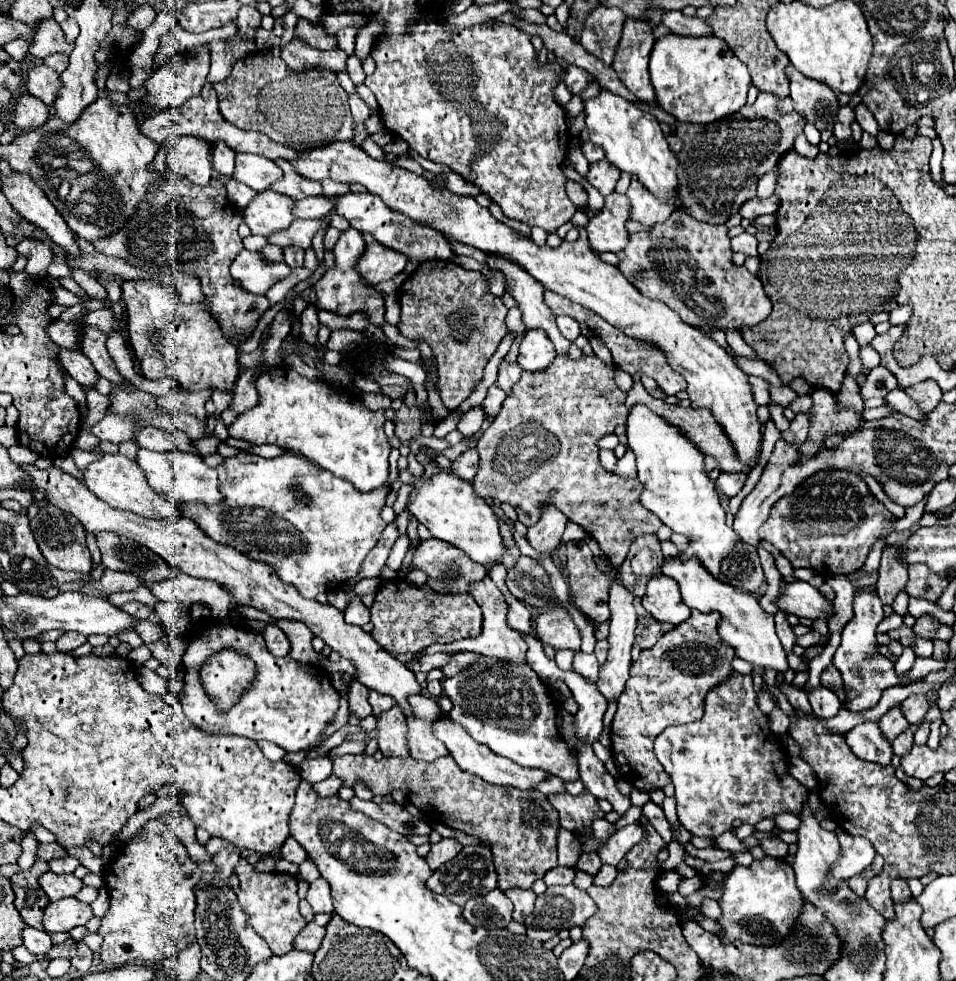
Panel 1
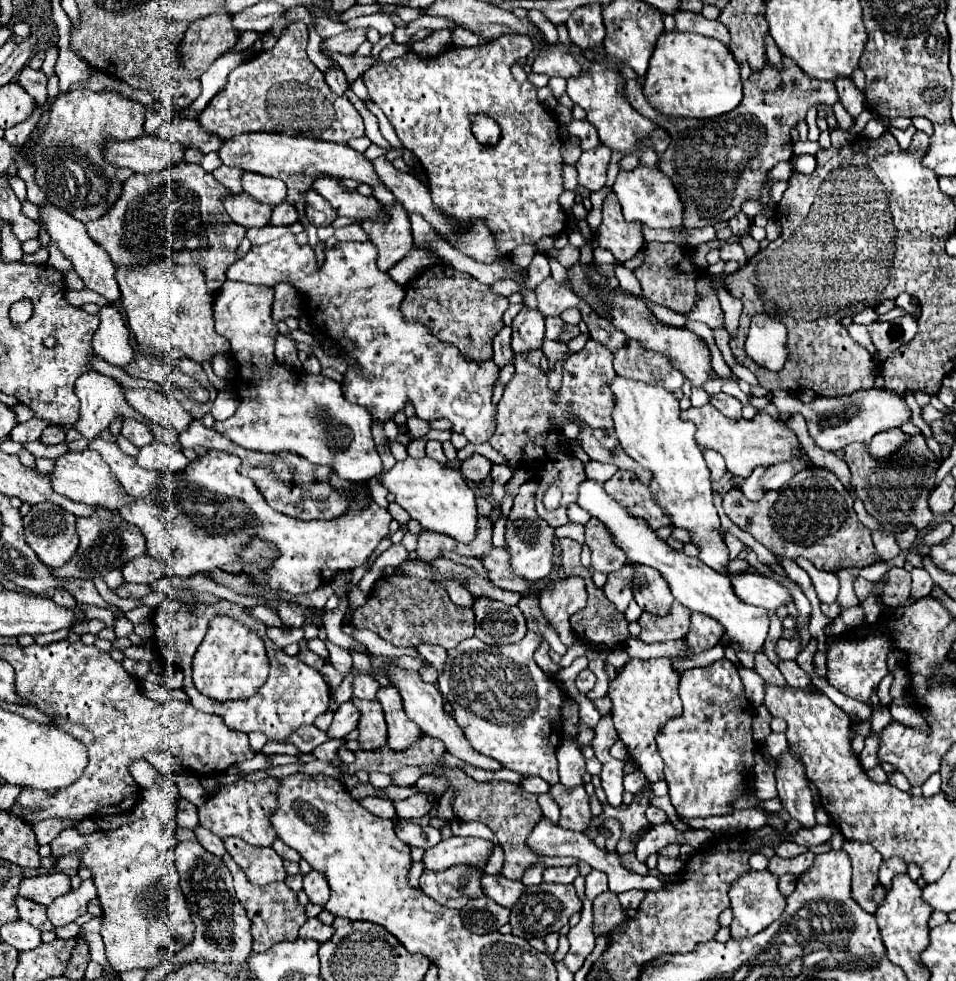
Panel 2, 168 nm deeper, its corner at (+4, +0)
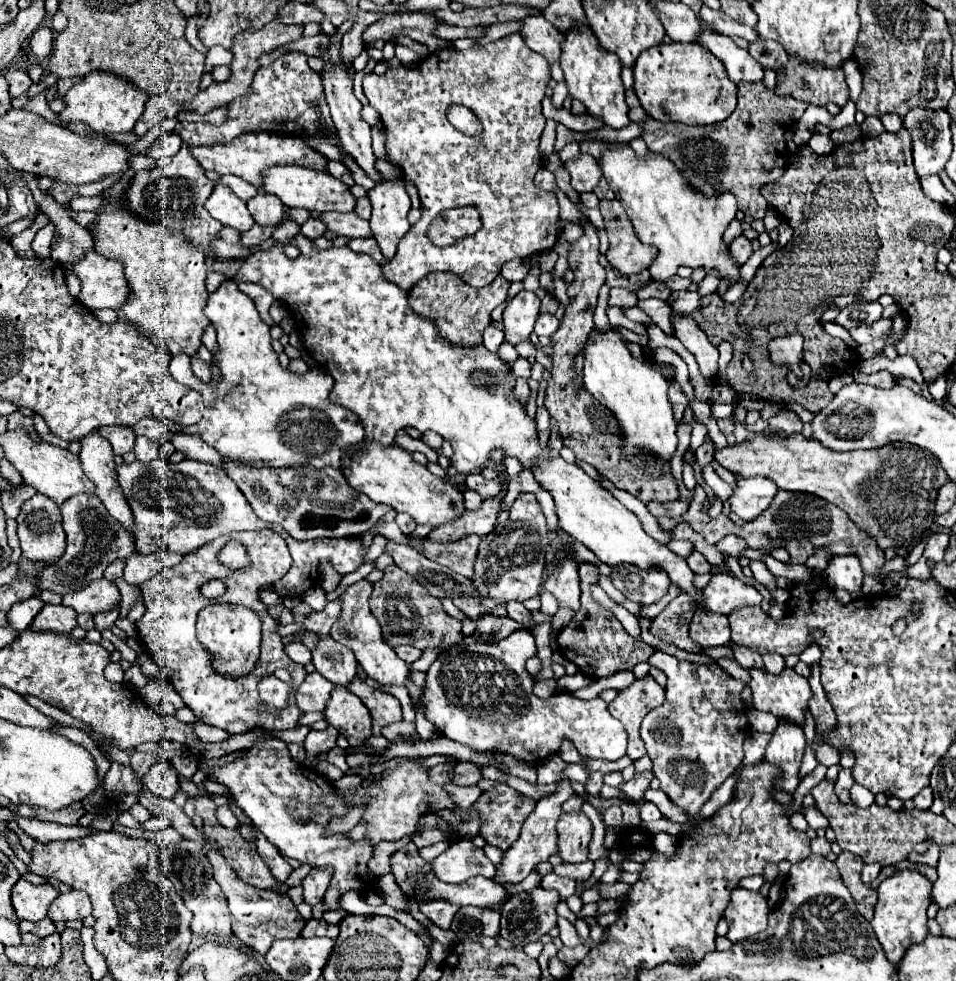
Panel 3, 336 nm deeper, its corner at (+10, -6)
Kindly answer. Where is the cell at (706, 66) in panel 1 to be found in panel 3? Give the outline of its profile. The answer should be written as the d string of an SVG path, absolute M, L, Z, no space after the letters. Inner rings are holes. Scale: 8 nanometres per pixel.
M662 43L654 49L646 49L634 65L634 91L644 111L662 123L678 121L684 125L716 125L736 109L736 85L728 81L724 65L720 65L720 61L698 43Z

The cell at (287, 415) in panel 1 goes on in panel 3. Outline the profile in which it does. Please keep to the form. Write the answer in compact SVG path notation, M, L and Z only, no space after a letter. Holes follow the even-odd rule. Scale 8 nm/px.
M226 279L218 291L210 293L204 313L218 331L218 349L212 357L212 363L222 369L222 377L220 381L202 383L198 387L206 405L202 421L190 427L168 427L166 421L144 419L134 425L134 433L146 435L158 443L170 441L172 433L198 435L210 447L214 447L222 457L228 457L230 461L242 463L242 465L252 465L252 463L264 463L266 467L312 465L316 469L330 465L334 469L340 469L342 451L348 445L354 445L356 441L360 441L360 437L364 437L364 427L360 425L360 419L352 411L330 403L328 393L332 389L332 377L320 367L308 369L304 375L284 369L278 361L276 351L272 349L270 327L258 315L254 301L242 291L238 291L232 279Z

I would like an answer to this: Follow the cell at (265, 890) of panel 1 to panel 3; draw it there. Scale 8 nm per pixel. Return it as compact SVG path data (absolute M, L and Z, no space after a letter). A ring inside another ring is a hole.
M208 851L208 859L214 869L214 879L222 887L222 893L228 899L230 913L232 913L232 931L238 937L238 941L250 949L254 949L260 955L266 955L270 945L276 939L296 939L300 937L306 921L298 913L296 905L288 895L278 895L268 889L256 889L242 879L236 877L234 869L228 865L228 861L222 857L220 851Z

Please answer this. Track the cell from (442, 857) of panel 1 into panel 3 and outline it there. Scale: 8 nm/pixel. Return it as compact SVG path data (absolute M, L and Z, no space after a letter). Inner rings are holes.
M460 841L456 845L450 845L448 851L432 861L432 869L436 877L448 883L460 883L476 875L492 879L496 873L492 861L472 841Z

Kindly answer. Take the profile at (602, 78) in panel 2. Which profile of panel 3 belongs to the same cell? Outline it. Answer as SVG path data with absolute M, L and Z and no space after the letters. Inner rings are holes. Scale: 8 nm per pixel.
M578 23L576 27L564 33L564 41L560 47L562 47L560 65L564 69L564 79L566 79L570 97L582 101L588 113L602 119L608 127L614 127L614 129L626 127L630 119L628 119L628 105L624 101L624 87L620 79L620 71L622 71L620 59L614 53L606 51L598 43L592 29L582 23Z

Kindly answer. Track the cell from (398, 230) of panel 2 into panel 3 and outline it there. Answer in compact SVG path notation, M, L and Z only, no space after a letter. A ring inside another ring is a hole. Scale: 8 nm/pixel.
M402 179L378 183L374 189L368 191L368 199L372 201L370 229L384 257L392 259L400 239L410 229L410 197L406 193L406 185Z

